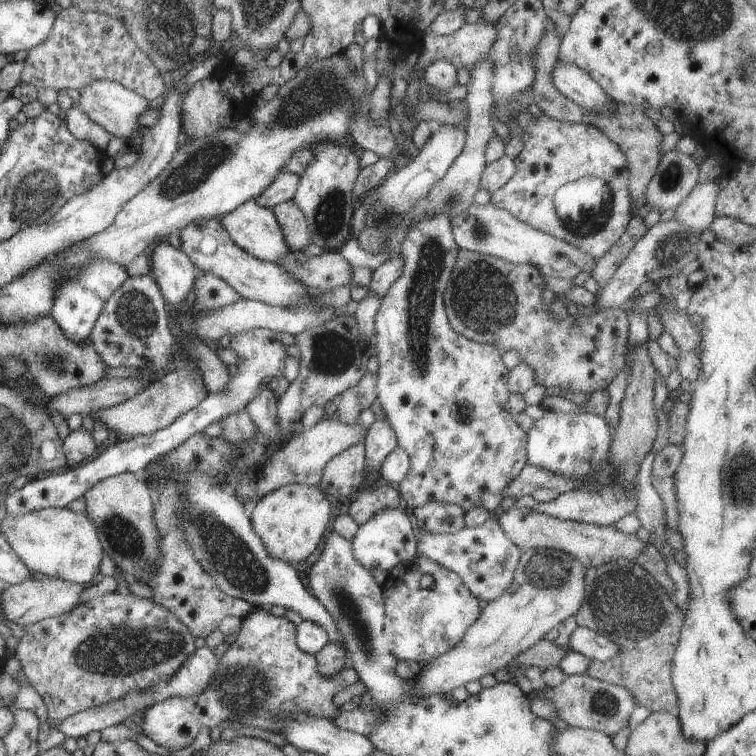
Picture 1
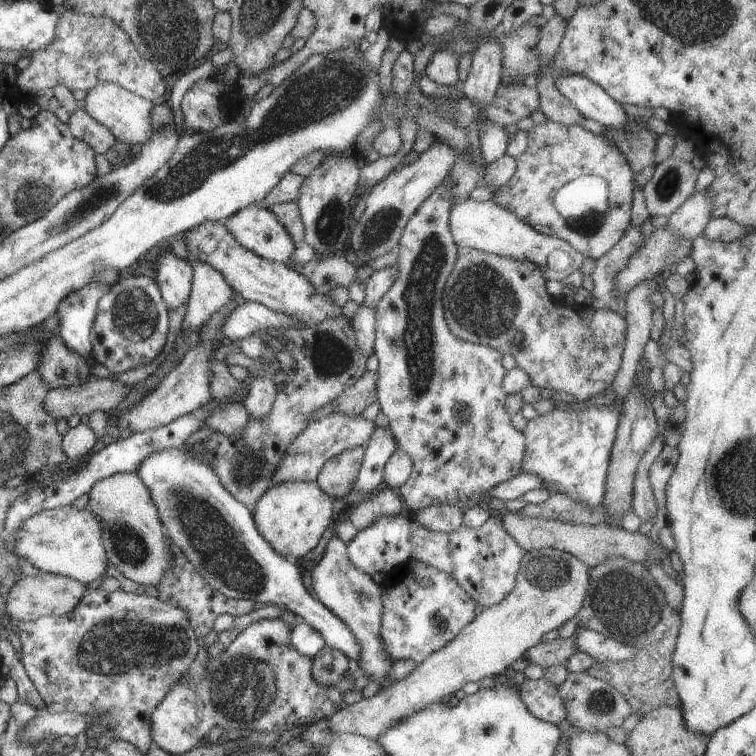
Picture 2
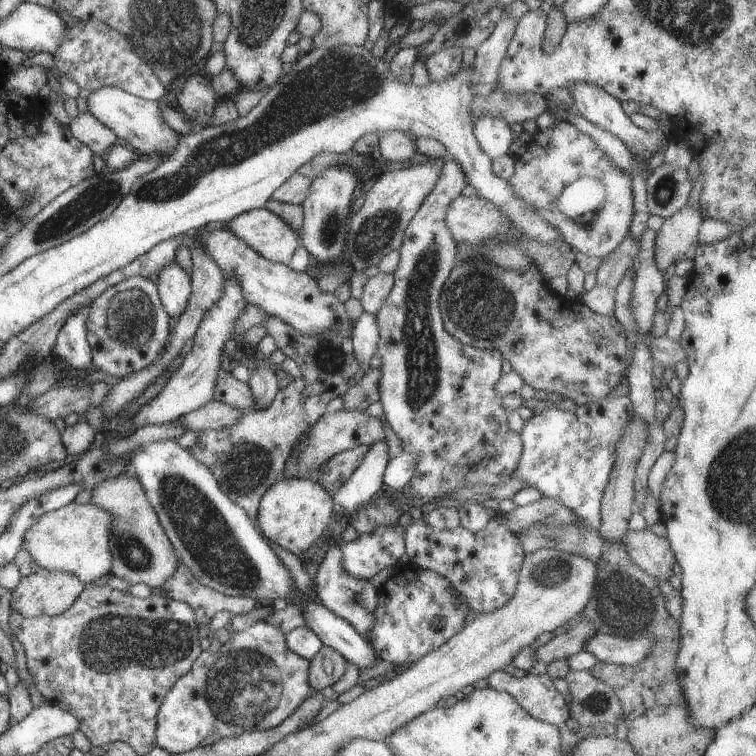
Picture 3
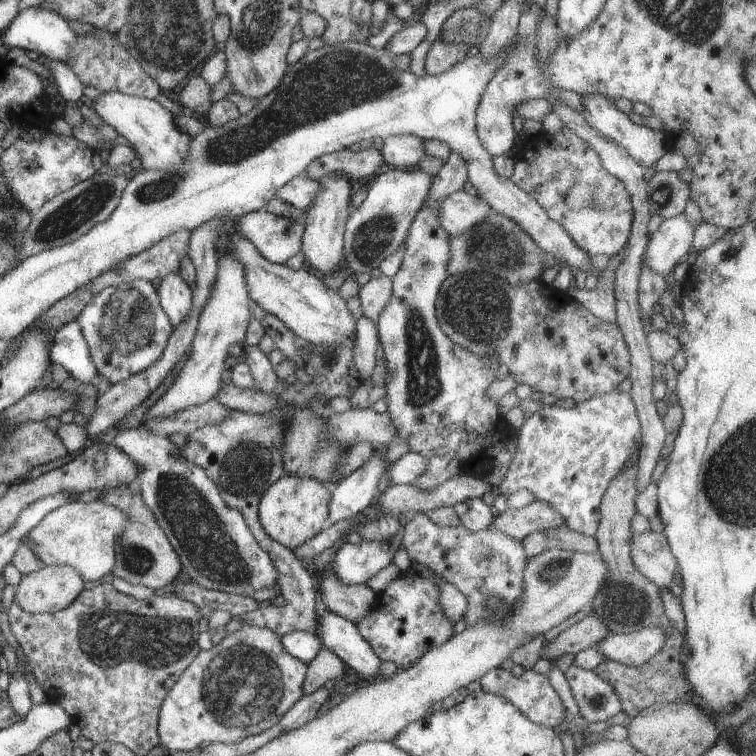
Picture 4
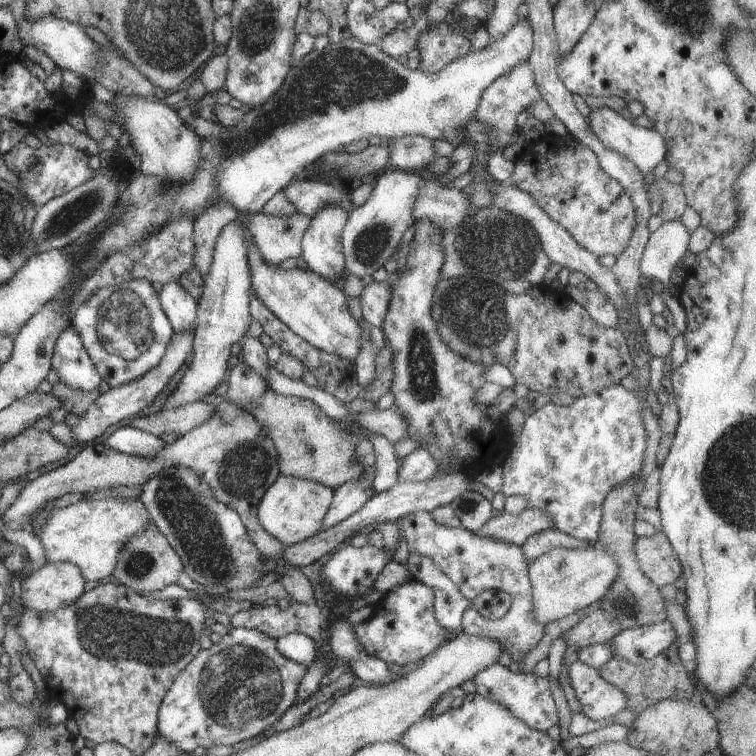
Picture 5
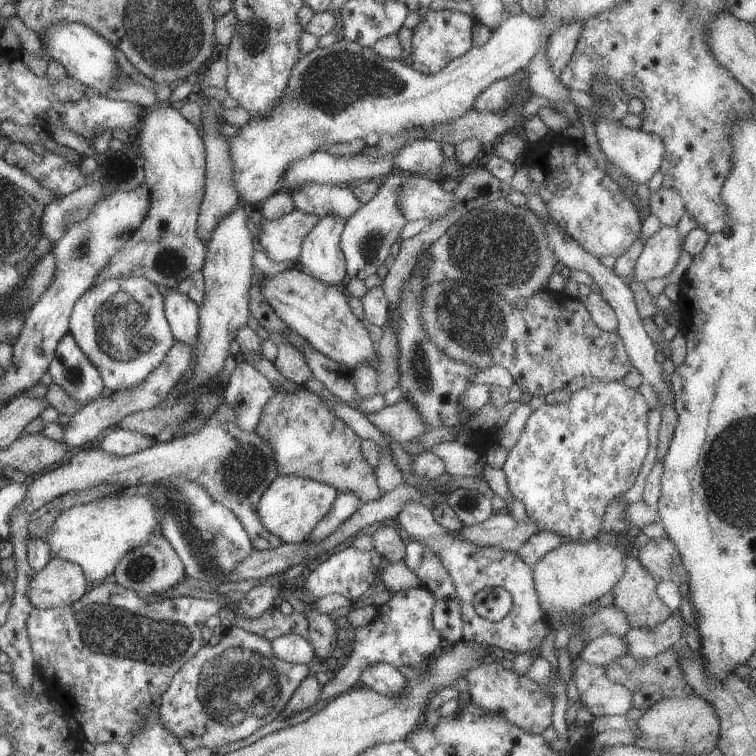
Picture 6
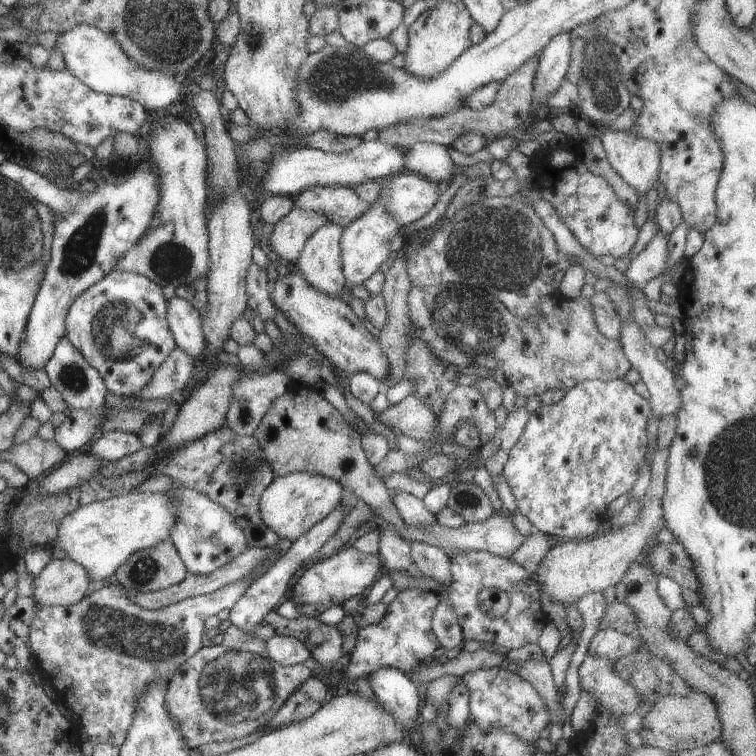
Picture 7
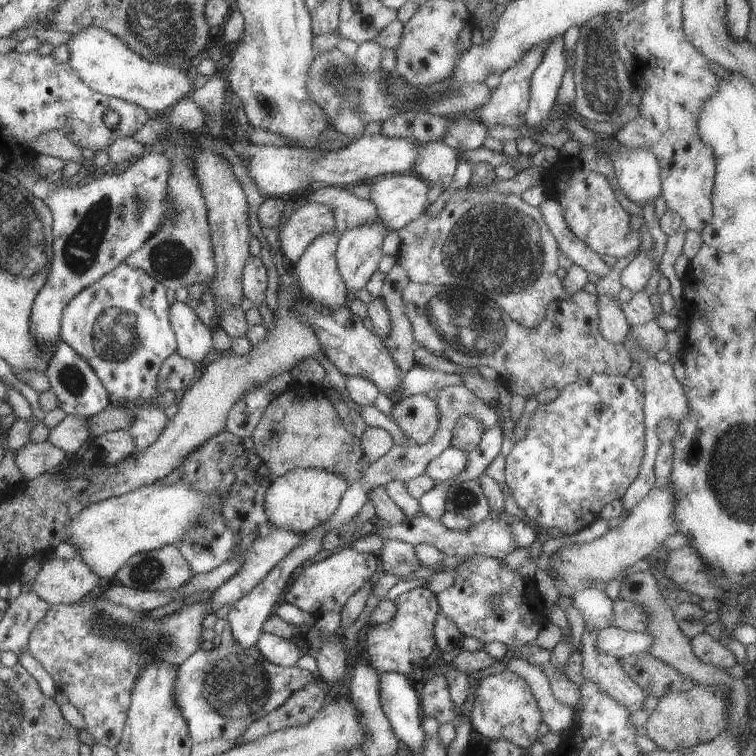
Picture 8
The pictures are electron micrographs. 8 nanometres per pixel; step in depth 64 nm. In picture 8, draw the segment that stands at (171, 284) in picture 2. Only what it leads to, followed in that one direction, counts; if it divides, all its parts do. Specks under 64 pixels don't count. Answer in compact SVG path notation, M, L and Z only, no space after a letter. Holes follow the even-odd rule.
M177 301L171 304L169 323L175 334L175 353L179 357L193 364L211 358L214 347L211 328L205 327L187 304Z

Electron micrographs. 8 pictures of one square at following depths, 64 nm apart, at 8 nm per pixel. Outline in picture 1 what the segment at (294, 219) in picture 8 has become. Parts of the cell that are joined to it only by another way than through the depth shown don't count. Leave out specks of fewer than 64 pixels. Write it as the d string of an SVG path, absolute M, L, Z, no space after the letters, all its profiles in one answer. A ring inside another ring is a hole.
M253 199L239 203L239 206L222 214L219 219L231 242L253 258L275 263L282 254L289 251L271 208L260 207Z

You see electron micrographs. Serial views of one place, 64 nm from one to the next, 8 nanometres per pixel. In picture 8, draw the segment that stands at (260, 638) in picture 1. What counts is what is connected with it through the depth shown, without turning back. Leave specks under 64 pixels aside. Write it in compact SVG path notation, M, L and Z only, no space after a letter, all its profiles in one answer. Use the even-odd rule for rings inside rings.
M228 624L223 626L221 632L221 643L219 646L207 650L198 649L193 652L179 667L177 667L177 678L175 678L175 692L173 702L179 708L183 720L187 722L187 729L192 743L201 743L214 739L230 740L243 734L243 730L251 725L251 722L259 720L263 714L271 712L283 704L293 692L305 688L315 678L314 674L307 672L303 667L281 667L269 663L255 648L241 648L231 636Z

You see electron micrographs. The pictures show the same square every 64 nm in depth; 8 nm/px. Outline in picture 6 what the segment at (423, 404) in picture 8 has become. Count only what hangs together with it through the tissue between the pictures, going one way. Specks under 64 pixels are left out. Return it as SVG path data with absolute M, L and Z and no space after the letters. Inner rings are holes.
M404 399L377 412L366 414L364 418L382 434L391 436L398 443L411 441L431 430L431 426L423 422L423 416L417 412L417 408Z

